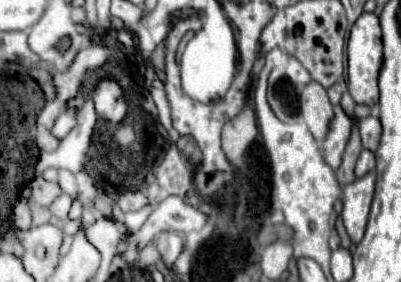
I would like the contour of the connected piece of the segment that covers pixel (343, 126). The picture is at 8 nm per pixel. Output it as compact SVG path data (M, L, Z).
M334 107L334 119L330 121L330 131L324 139L324 157L328 161L328 165L332 169L340 167L342 161L342 153L346 147L346 141L350 137L350 129L352 129L352 119L342 111L342 107Z

